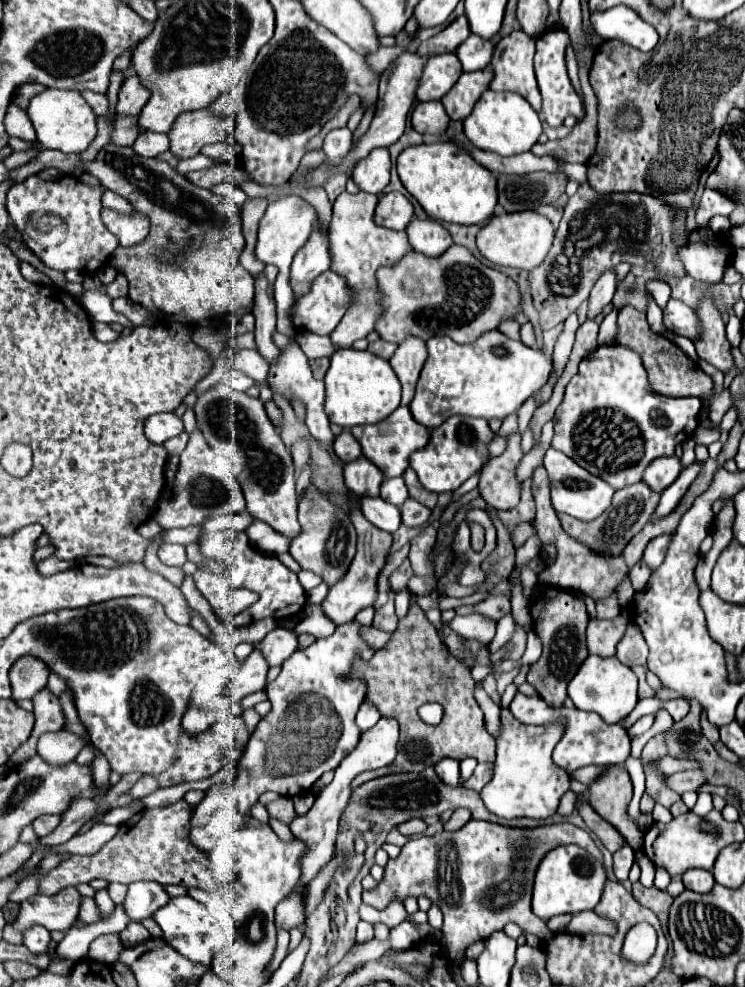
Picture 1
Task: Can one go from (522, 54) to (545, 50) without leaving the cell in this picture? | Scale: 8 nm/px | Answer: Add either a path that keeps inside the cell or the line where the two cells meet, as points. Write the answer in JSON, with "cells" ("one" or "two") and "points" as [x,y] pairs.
{"cells":"two","points":[[535,40],[535,56],[533,56],[533,66],[536,74],[536,79],[538,82],[538,87],[541,93],[542,104],[540,114]]}

